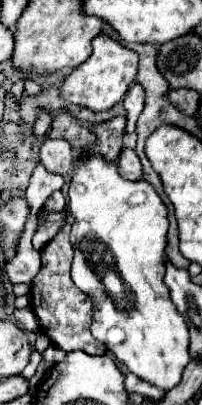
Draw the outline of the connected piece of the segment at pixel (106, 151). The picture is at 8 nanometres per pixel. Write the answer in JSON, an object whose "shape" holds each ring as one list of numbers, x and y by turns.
{"shape":[[118,115,110,121,104,121,96,127,92,127,92,133,96,135,96,143,88,147,88,153,96,153,102,155,104,159,108,159,110,163,118,159,122,145,122,137,124,137,124,127,126,127,126,117]]}

